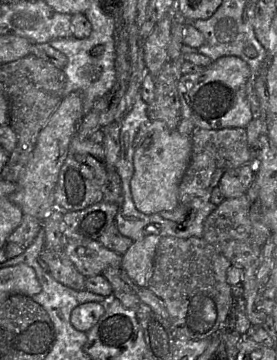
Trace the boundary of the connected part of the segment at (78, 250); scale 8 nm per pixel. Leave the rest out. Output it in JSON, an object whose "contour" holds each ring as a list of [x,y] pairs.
{"contour":[[[65,240],[63,250],[85,277],[101,275],[108,267],[121,267],[122,256],[95,241]]]}

